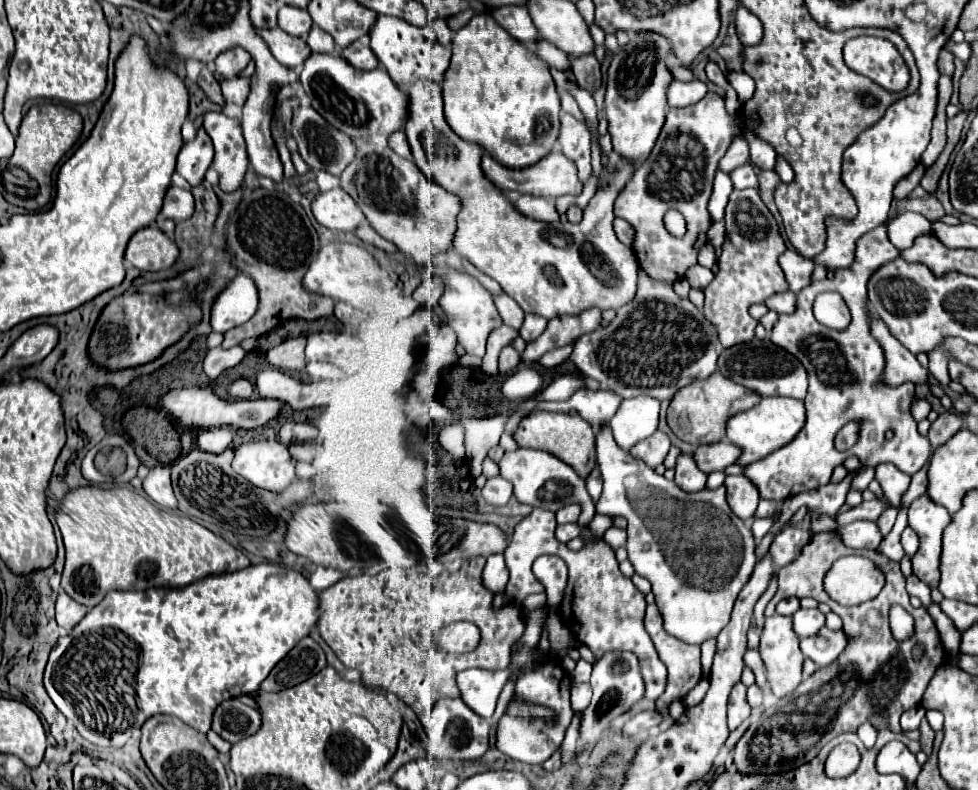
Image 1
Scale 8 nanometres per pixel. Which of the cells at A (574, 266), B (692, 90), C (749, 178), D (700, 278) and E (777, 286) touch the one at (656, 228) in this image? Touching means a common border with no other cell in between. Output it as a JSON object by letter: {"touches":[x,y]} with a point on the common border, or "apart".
{"A":{"touches":[622,190]},"B":{"touches":[690,104]},"C":{"touches":[731,181]},"D":{"touches":[689,269]},"E":{"touches":[727,203]}}

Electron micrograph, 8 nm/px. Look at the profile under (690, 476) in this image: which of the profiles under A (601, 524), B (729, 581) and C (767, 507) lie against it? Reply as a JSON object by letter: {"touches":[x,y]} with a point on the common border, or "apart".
{"A":"apart","B":{"touches":[687,490]},"C":"apart"}

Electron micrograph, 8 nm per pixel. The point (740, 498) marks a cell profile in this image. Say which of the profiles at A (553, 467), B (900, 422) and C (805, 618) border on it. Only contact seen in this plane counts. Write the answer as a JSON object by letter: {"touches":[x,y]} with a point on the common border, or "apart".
{"A":"apart","B":{"touches":[753,484]},"C":"apart"}

